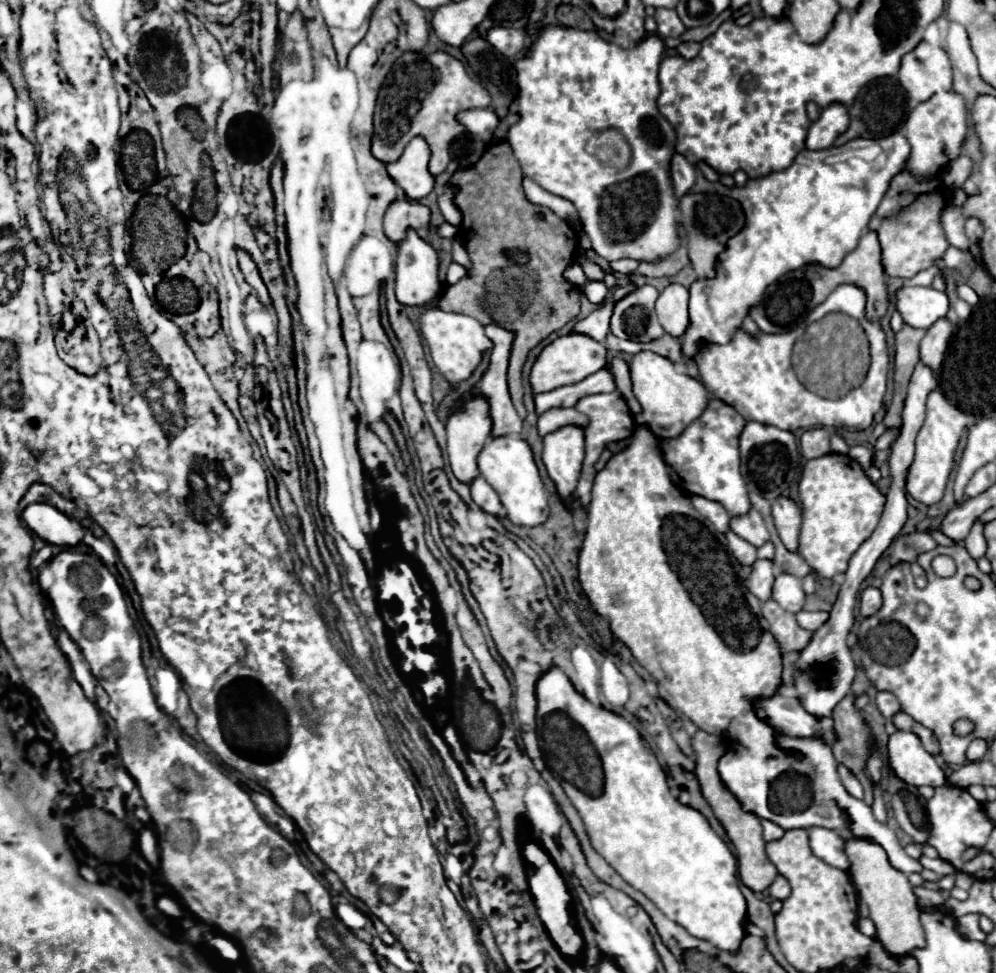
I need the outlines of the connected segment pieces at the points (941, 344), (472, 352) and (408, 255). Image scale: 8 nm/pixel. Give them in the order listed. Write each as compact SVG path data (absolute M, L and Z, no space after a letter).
M946 318L938 320L932 328L928 328L924 340L920 342L920 362L924 366L928 366L934 374L938 374L938 370L940 370L952 330L954 330L954 326Z
M432 306L426 308L424 314L420 314L420 332L424 342L430 348L430 356L432 362L436 364L438 372L450 382L450 384L458 384L462 380L468 380L474 370L480 366L484 352L492 350L492 340L484 334L484 326L464 314L452 314L452 312L444 312L440 310L440 306Z
M408 230L404 242L398 244L398 258L396 258L396 298L406 306L422 306L436 298L440 292L438 280L438 254L432 244L416 234L416 230Z

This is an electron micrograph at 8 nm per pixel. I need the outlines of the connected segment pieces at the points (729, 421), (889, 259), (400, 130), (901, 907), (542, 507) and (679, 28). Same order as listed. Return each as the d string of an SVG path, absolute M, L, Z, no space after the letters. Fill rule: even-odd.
M712 398L702 416L694 420L680 436L660 442L664 462L670 470L674 484L686 494L698 494L708 500L720 502L732 518L742 516L752 508L746 482L740 472L738 442L744 426L746 420L730 404Z
M904 170L900 176L896 176L896 180L892 180L892 188L880 202L876 216L870 220L870 230L876 230L880 236L884 270L888 276L910 280L918 272L934 266L934 262L944 256L944 250L950 244L940 226L940 210L948 202L948 196L950 194L940 178L932 182L916 182L908 170Z
M438 50L434 54L422 54L422 52L404 52L388 72L380 94L376 102L376 114L374 114L374 140L372 140L372 154L382 160L384 164L396 162L406 144L422 134L430 148L432 148L432 160L430 168L432 174L442 174L448 166L448 144L452 138L466 132L466 128L458 122L458 114L472 108L488 108L492 102L488 90L468 78L464 64L450 56L444 50Z
M848 830L844 834L844 852L850 860L850 876L856 884L862 902L866 902L870 910L870 918L876 924L878 940L892 952L894 956L910 954L912 948L918 948L924 944L924 930L920 924L920 906L912 892L912 884L908 882L908 876L900 870L896 870L888 854L882 846L870 842L868 838L856 838Z
M496 436L492 438L478 456L478 468L484 480L498 492L504 508L508 510L508 518L512 524L520 526L538 526L546 522L550 508L548 508L548 496L544 482L540 478L532 446L528 440L520 436Z
M658 8L656 14L654 14L654 20L658 24L658 34L662 38L678 38L686 32L686 26L684 22L680 20L680 16L676 14L676 10L668 10L668 8Z

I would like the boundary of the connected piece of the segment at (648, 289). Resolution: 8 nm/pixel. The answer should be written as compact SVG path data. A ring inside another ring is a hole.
M640 286L632 296L626 296L616 304L616 312L612 314L610 330L618 338L650 342L664 334L664 328L658 324L654 302L660 292L654 286Z

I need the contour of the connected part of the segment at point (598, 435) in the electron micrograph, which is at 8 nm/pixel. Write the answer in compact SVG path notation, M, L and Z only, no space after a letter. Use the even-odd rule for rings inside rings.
M614 390L610 394L600 394L600 396L586 396L584 400L580 400L580 404L576 404L576 410L588 418L588 424L586 424L586 458L582 464L582 474L580 474L578 486L574 490L574 500L582 508L586 508L590 504L590 490L592 490L592 482L594 482L594 464L598 462L606 444L630 438L636 424L634 424L634 416L632 416L630 408L626 406L626 402L618 390Z

